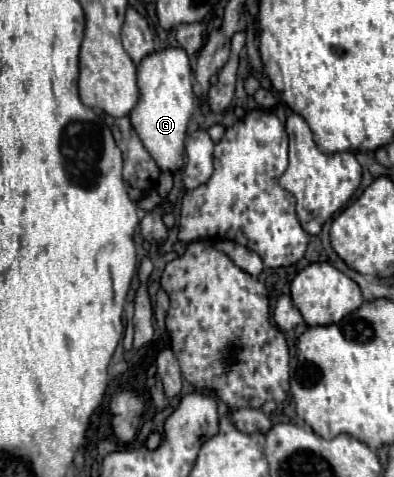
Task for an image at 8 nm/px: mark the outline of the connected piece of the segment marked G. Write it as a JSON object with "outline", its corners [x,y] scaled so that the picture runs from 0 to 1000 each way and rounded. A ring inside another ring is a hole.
{"outline":[[[421,101],[371,117],[350,134],[350,214],[330,235],[335,264],[365,310],[411,361],[457,361],[467,352],[467,294],[497,210],[487,189],[487,147],[477,113],[462,101]]]}

